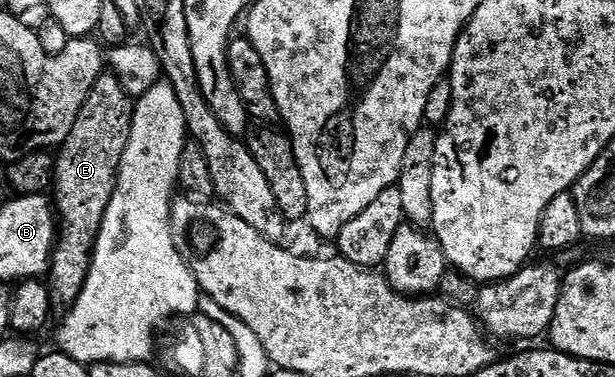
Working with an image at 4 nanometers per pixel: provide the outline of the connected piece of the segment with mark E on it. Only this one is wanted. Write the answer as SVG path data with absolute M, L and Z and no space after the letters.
M104 74L94 83L94 89L80 110L76 126L72 126L68 138L60 145L62 157L57 157L52 185L60 235L50 262L48 284L53 295L57 299L59 296L66 306L73 305L78 299L90 273L94 244L98 241L108 202L118 185L118 167L128 146L133 117L132 98L122 89L118 77Z

